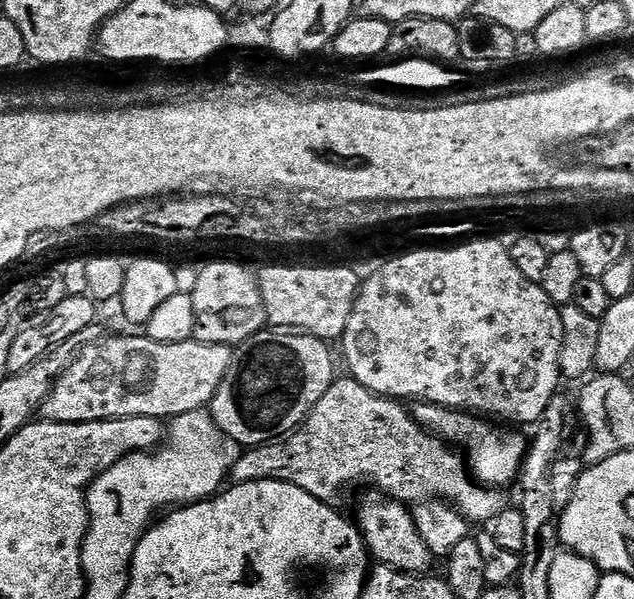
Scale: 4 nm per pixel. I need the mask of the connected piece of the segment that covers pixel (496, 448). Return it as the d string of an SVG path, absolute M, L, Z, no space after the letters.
M418 402L416 407L415 418L422 427L432 431L437 438L445 440L450 445L466 447L469 450L467 466L478 483L486 487L505 489L512 479L514 482L518 478L519 468L525 460L527 450L527 439L517 432L520 430L498 425L488 418L478 417L468 411L454 411L451 407L440 407L434 403Z

